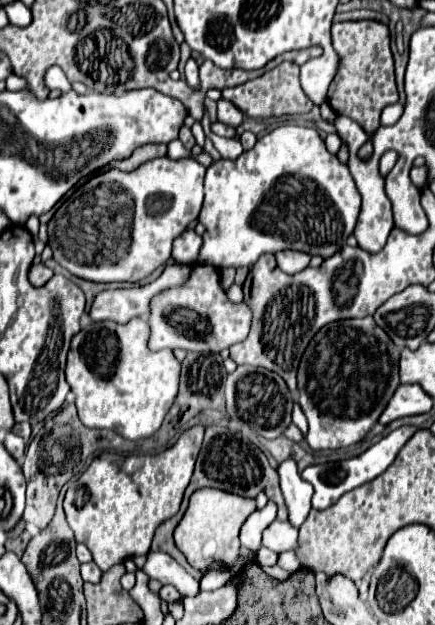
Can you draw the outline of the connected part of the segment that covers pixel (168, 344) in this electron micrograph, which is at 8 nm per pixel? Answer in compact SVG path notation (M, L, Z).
M197 266L191 274L191 278L187 280L187 284L179 286L179 288L171 288L165 290L163 294L155 296L151 302L151 318L149 318L149 326L151 326L151 338L149 338L149 348L151 350L163 350L163 348L183 348L187 352L221 352L237 342L243 342L249 334L249 326L251 326L251 310L249 306L243 304L233 304L229 302L225 290L219 286L219 270L213 266Z

